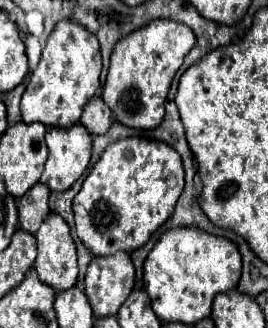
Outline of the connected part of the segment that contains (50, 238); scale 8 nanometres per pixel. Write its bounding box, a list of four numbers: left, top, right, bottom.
[34,212,78,290]

